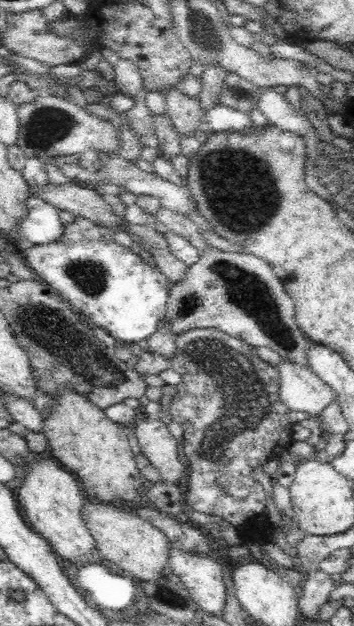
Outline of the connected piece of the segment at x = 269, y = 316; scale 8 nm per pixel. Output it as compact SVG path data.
M214 247L200 252L199 260L187 268L185 278L181 282L170 284L166 320L171 334L178 335L193 328L216 328L243 339L251 346L270 348L289 363L310 367L307 350L311 340L295 322L294 302L285 294L281 279L274 274L270 264L255 255L226 252Z

